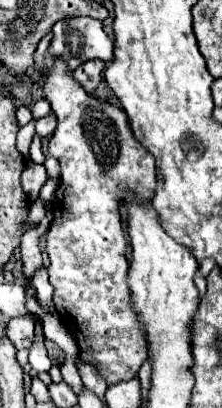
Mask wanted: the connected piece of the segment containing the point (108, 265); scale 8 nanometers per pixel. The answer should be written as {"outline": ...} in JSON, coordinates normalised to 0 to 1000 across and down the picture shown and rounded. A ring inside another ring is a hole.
{"outline":[[[284,145],[239,150],[203,203],[203,238],[257,282],[257,316],[221,346],[221,380],[275,404],[275,449],[239,478],[248,532],[212,566],[212,620],[230,640],[212,669],[221,694],[239,699],[239,743],[257,767],[284,777],[284,797],[338,816],[356,880],[419,895],[482,944],[518,944],[599,929],[662,880],[653,821],[635,816],[617,772],[590,757],[581,703],[563,694],[581,645],[563,635],[572,591],[554,586],[536,498],[563,468],[599,468],[599,478],[635,478],[635,488],[689,488],[689,468],[707,458],[698,390],[608,341],[563,272],[545,262],[464,262],[455,248],[365,218],[365,208],[311,189]]]}

